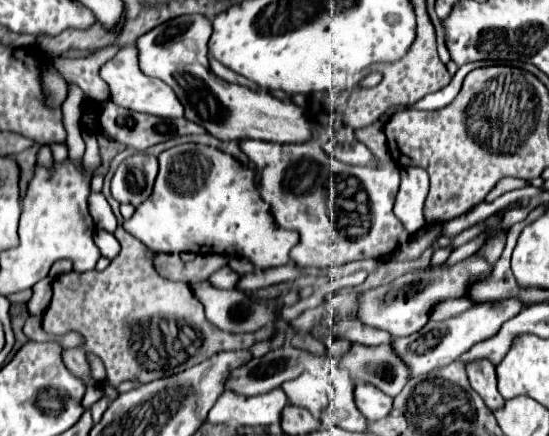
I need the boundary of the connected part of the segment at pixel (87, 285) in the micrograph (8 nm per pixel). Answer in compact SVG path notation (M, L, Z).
M121 226L115 230L115 238L121 244L121 252L107 270L103 272L67 272L61 274L53 282L53 300L43 314L43 328L49 334L67 334L71 330L83 334L85 346L65 350L63 360L65 366L85 382L91 382L89 378L89 364L85 360L85 352L97 354L105 368L107 368L107 380L109 386L103 386L105 396L113 398L113 388L119 386L125 380L137 380L143 372L143 364L137 360L137 352L131 346L133 340L133 326L147 326L153 318L167 318L167 320L181 320L183 324L193 324L195 342L189 346L167 346L167 362L161 362L163 368L159 368L161 376L177 374L185 368L191 368L193 364L221 352L221 350L239 350L239 348L251 348L255 342L265 342L275 336L275 328L265 326L257 332L249 334L231 334L223 332L217 326L209 324L203 312L203 304L193 296L189 286L185 282L171 282L167 278L161 278L149 256L145 256L145 244L137 240L135 236L129 236Z

